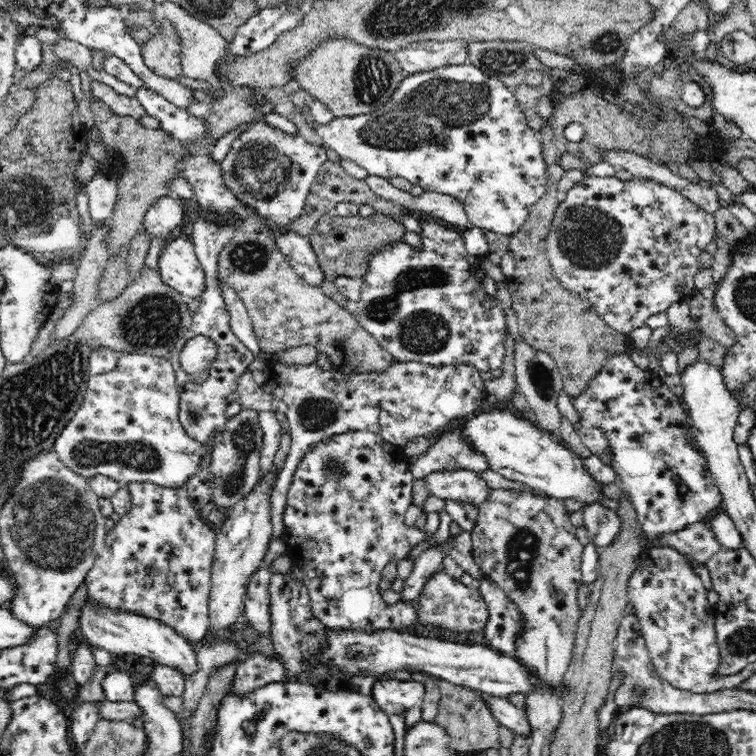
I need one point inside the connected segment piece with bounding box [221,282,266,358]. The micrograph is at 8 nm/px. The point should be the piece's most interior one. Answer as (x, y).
(240, 324)

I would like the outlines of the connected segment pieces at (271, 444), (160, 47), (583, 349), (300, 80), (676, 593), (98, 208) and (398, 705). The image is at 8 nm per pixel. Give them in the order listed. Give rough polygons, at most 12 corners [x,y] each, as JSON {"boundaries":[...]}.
{"boundaries":[[[259,412],[260,470],[272,468],[283,430],[275,412]],[[173,24],[141,46],[146,67],[160,77],[181,76],[180,37]],[[546,192],[509,239],[506,284],[521,338],[578,396],[629,335],[560,287],[543,237],[565,194]],[[330,39],[294,80],[335,117],[368,115],[407,77],[392,53]],[[646,550],[627,597],[674,688],[737,688],[709,590],[688,556]],[[92,175],[88,212],[101,227],[113,215],[117,180]],[[378,679],[371,697],[389,716],[422,704],[425,686],[418,681]]]}

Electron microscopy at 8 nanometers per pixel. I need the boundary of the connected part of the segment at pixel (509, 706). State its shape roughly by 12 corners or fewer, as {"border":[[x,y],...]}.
{"border":[[478,693],[500,724],[529,737],[524,709],[508,698]]}

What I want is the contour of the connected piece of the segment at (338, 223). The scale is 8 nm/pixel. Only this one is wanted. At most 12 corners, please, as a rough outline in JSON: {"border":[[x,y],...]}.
{"border":[[326,213],[308,237],[325,278],[363,277],[399,220]]}

